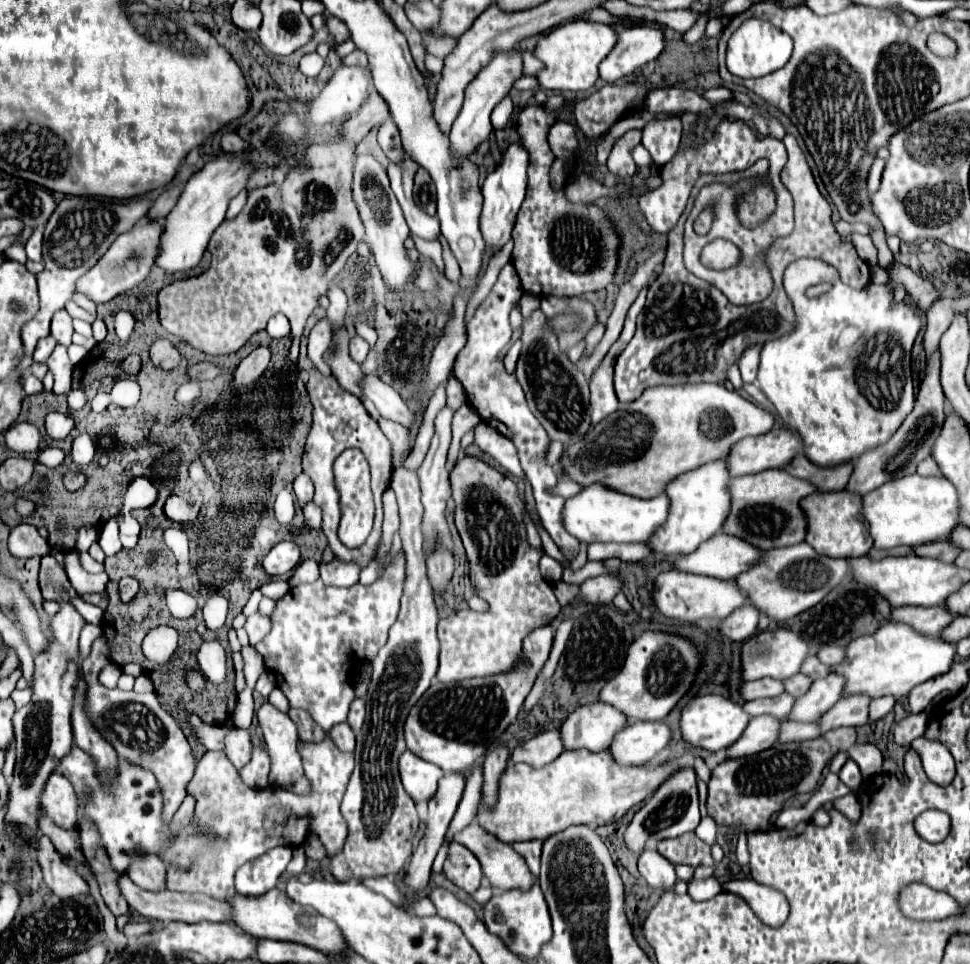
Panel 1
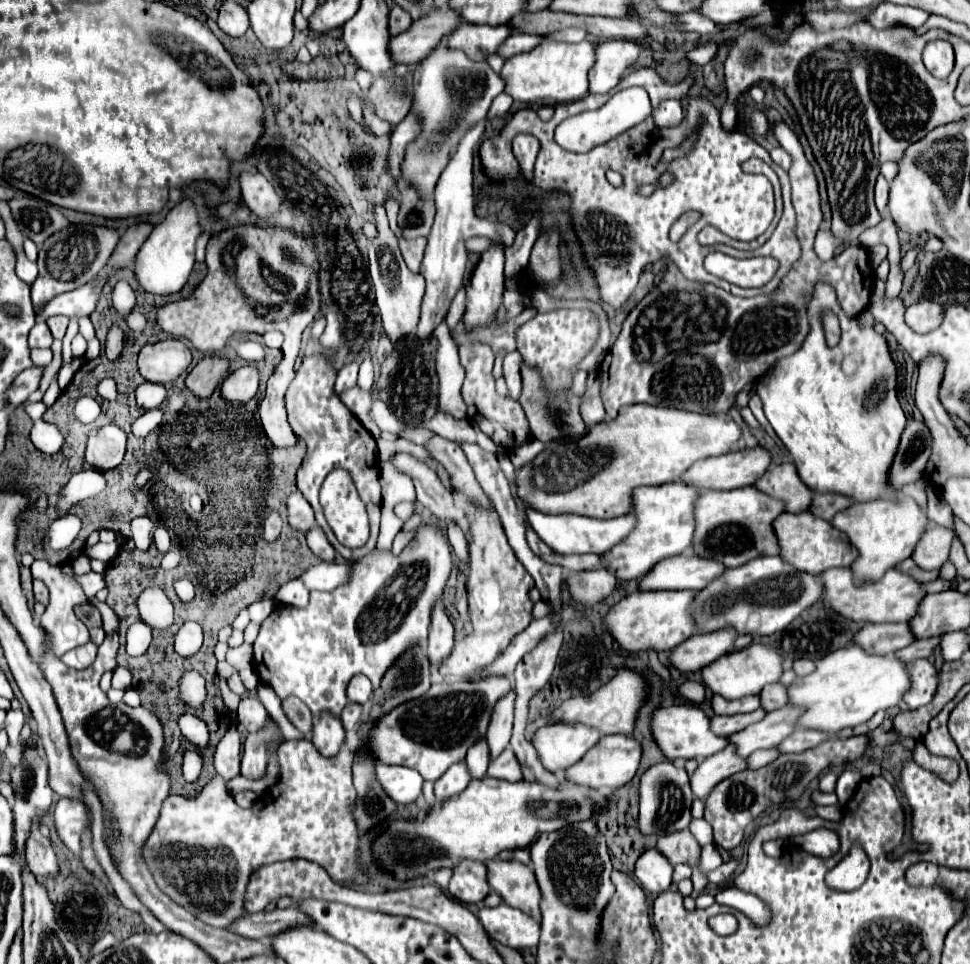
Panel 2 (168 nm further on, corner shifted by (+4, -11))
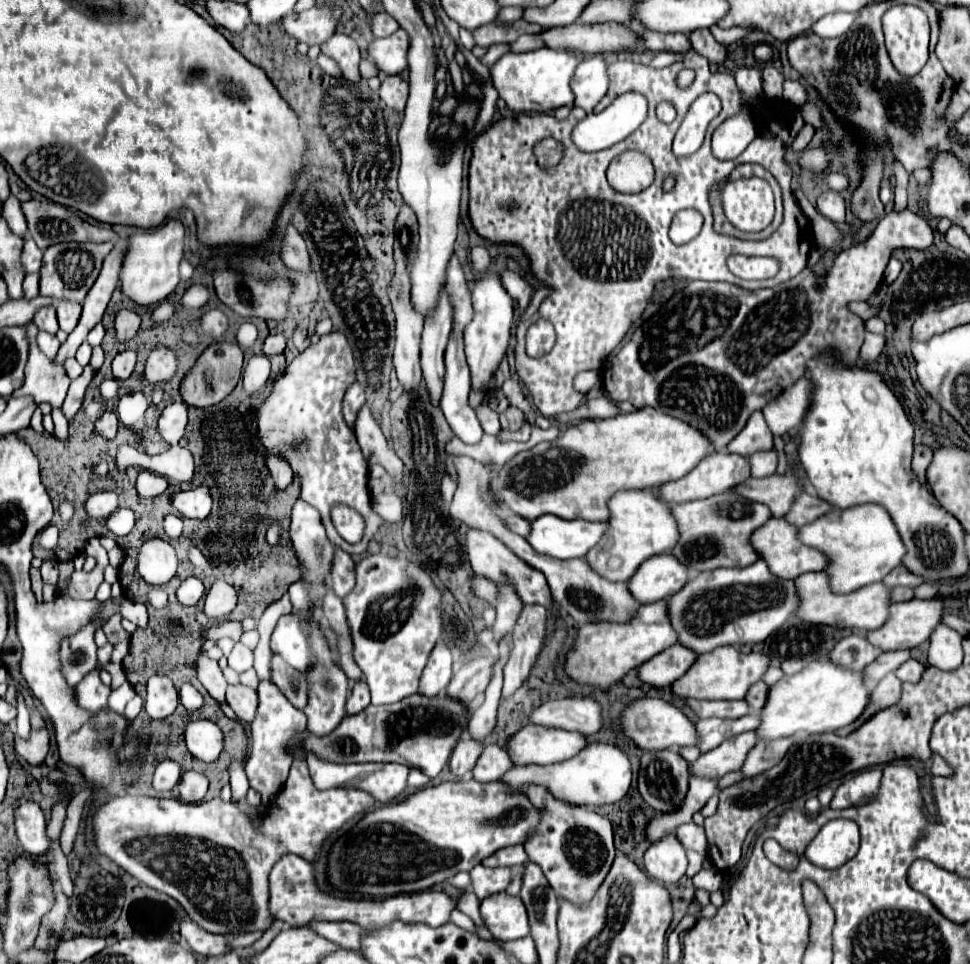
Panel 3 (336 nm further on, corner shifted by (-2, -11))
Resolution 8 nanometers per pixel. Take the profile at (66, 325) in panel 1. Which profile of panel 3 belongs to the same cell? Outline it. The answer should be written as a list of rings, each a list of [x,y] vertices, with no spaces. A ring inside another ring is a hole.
[[[66,301],[66,303],[58,303],[56,307],[56,313],[58,313],[58,323],[60,323],[60,329],[70,333],[78,319],[80,319],[80,305],[78,303],[72,303],[72,301]]]

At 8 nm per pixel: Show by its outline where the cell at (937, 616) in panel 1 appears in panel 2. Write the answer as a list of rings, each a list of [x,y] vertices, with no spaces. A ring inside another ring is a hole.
[[[866,623],[852,639],[854,645],[864,647],[868,655],[892,655],[894,651],[914,641],[908,623]]]

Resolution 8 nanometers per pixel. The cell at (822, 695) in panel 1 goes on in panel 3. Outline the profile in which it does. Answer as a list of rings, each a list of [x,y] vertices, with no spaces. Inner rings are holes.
[[[746,731],[738,737],[726,739],[716,749],[702,753],[698,761],[690,765],[690,771],[700,777],[722,777],[730,771],[738,771],[758,741],[756,731]]]

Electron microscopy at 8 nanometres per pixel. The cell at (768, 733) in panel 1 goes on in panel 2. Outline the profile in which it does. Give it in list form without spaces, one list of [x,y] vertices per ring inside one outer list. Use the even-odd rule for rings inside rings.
[[[726,747],[724,751],[718,751],[716,755],[710,755],[708,759],[704,759],[698,769],[690,775],[690,787],[692,793],[698,799],[706,799],[710,795],[710,791],[722,781],[728,779],[730,775],[744,771],[746,763],[742,757],[736,755],[736,751],[732,747]]]

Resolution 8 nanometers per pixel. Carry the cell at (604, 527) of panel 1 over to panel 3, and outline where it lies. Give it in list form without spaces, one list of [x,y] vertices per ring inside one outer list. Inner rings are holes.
[[[542,515],[532,521],[528,543],[538,553],[556,559],[584,557],[608,531],[608,523],[566,521],[556,515]]]

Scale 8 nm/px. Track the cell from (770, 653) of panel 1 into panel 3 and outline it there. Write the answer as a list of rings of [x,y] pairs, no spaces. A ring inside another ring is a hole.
[[[732,645],[718,647],[710,653],[704,653],[698,663],[682,677],[678,679],[672,689],[680,697],[694,697],[694,699],[744,699],[750,685],[756,681],[762,681],[764,673],[770,667],[770,657],[766,653],[742,653]]]

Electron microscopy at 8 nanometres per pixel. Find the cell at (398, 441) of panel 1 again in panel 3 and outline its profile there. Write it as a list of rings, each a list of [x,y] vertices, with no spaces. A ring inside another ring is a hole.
[[[468,527],[468,531],[466,531],[466,553],[468,553],[470,563],[472,563],[472,569],[476,573],[486,575],[494,583],[500,583],[500,581],[510,579],[516,585],[516,591],[518,591],[518,595],[520,595],[520,599],[524,603],[538,603],[538,605],[550,607],[550,587],[548,587],[544,575],[540,571],[534,571],[532,567],[526,567],[526,563],[522,563],[522,559],[518,559],[494,535],[490,535],[490,533],[482,531],[482,529],[476,529],[476,527]]]

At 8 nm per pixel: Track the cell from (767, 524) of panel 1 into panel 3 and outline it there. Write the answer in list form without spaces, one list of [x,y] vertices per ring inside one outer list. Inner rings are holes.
[[[734,491],[708,497],[704,501],[688,501],[674,505],[674,519],[682,531],[682,541],[674,547],[674,557],[682,559],[694,573],[712,571],[718,567],[748,567],[758,561],[760,555],[752,547],[752,533],[772,517],[764,503],[750,501]]]

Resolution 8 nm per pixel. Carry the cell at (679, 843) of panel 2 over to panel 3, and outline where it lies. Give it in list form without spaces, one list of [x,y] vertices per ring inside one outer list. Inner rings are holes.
[[[684,823],[682,827],[676,829],[676,837],[678,837],[678,841],[682,843],[684,849],[692,849],[696,853],[706,855],[708,841],[706,841],[706,835],[704,835],[704,827],[700,827],[696,823]]]

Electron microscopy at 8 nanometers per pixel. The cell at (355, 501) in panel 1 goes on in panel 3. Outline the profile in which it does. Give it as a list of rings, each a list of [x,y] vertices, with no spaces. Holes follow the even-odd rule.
[[[344,503],[332,505],[332,523],[340,537],[344,537],[348,543],[358,543],[364,537],[366,521],[362,515],[358,515],[356,509],[346,507]]]

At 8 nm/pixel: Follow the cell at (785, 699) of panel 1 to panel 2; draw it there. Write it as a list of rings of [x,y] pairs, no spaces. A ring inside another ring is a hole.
[[[756,709],[752,713],[744,713],[744,715],[728,715],[728,717],[712,717],[712,731],[716,731],[716,735],[732,735],[738,733],[742,729],[746,729],[748,725],[760,721],[766,713],[762,709]]]

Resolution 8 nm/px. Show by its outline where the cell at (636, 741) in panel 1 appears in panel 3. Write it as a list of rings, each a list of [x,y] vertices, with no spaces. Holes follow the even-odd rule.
[[[590,743],[586,749],[582,749],[574,759],[554,763],[550,767],[538,767],[538,765],[526,765],[526,767],[514,767],[510,775],[504,779],[510,787],[514,789],[524,789],[526,783],[542,783],[544,787],[550,787],[558,799],[566,799],[568,803],[578,803],[578,805],[588,805],[588,807],[598,807],[598,805],[608,805],[620,801],[632,781],[632,767],[628,755],[618,749],[612,743]]]

